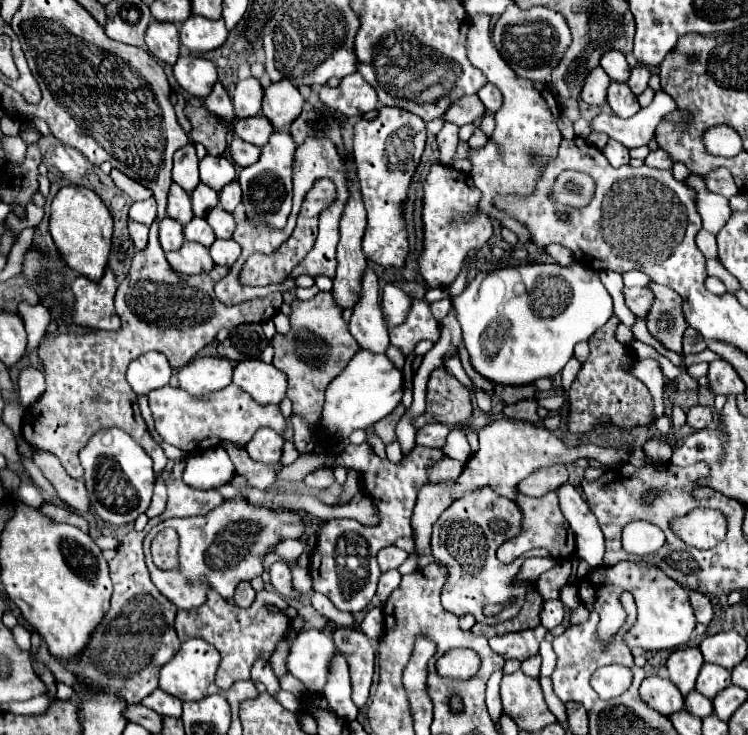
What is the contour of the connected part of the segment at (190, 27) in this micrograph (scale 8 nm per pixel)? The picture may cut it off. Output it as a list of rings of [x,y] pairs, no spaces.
[[[191,15],[181,23],[181,43],[191,53],[205,53],[221,47],[227,39],[227,29],[223,19],[209,21],[201,15]]]

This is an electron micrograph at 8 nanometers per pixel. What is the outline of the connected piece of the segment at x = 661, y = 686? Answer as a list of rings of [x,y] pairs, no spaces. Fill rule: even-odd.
[[[645,677],[641,683],[641,699],[655,711],[663,715],[671,715],[683,709],[683,695],[681,691],[669,681],[661,677]]]

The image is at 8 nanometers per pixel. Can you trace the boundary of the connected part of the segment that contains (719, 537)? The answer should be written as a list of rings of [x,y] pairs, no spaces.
[[[695,509],[683,519],[683,525],[673,525],[673,529],[693,547],[715,547],[725,539],[727,521],[717,509]]]

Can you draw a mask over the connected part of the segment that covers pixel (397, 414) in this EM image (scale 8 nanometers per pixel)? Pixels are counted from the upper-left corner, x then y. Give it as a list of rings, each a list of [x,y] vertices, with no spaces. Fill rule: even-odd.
[[[399,405],[389,417],[381,419],[379,423],[375,423],[375,433],[377,433],[377,437],[379,437],[385,445],[389,445],[389,443],[393,443],[393,441],[397,439],[397,437],[395,437],[395,425],[399,423],[399,419],[401,419],[403,413],[405,413],[405,407]]]

